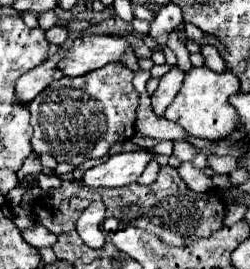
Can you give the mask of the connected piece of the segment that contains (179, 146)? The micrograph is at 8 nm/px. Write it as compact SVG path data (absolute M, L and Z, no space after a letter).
M179 140L174 143L173 155L179 157L179 160L182 162L191 161L194 154L198 152L202 152L202 150L196 147L194 148L193 145L186 141Z

